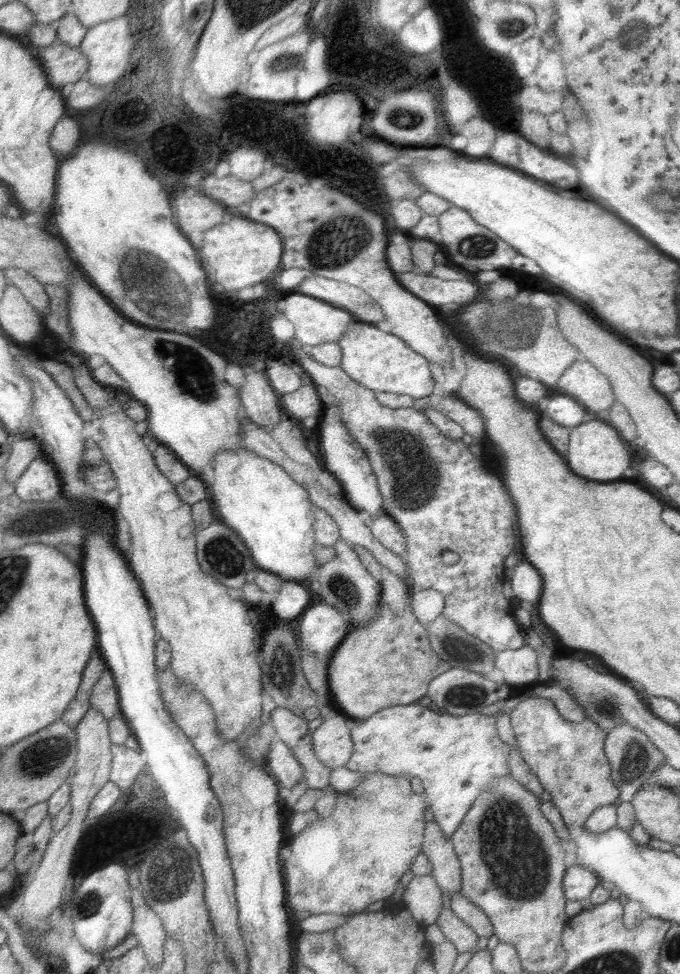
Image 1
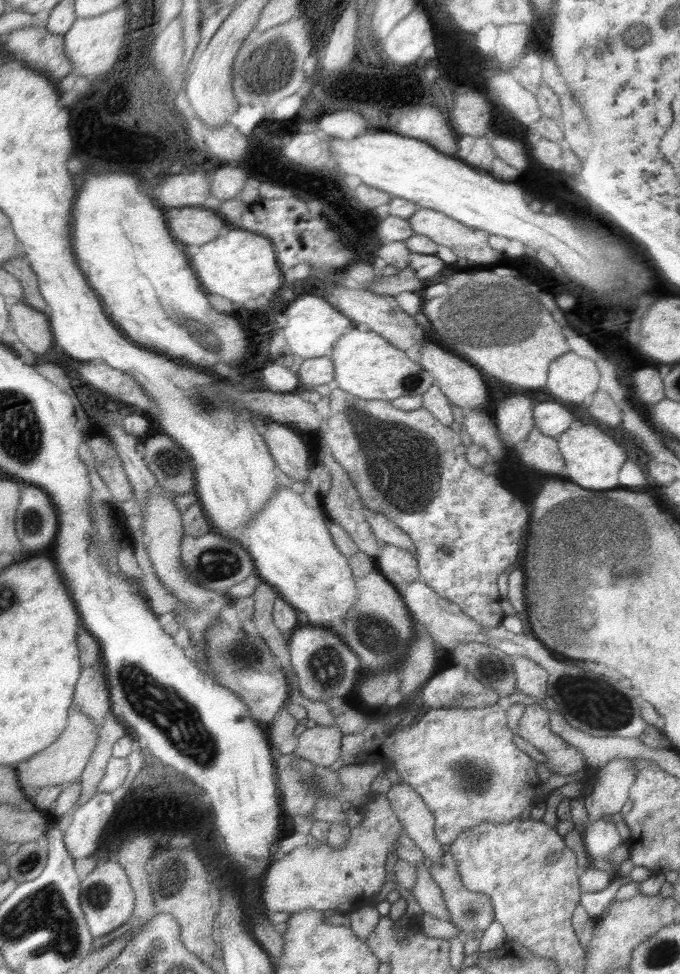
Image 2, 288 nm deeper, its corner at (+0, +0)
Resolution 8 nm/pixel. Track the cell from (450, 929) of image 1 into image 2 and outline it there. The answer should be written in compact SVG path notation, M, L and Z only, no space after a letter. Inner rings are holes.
M423 862L417 864L415 868L417 868L417 880L415 880L415 886L411 888L411 892L421 906L421 914L431 914L439 922L451 922L447 904L443 900L443 892L431 878L429 868L425 868Z

